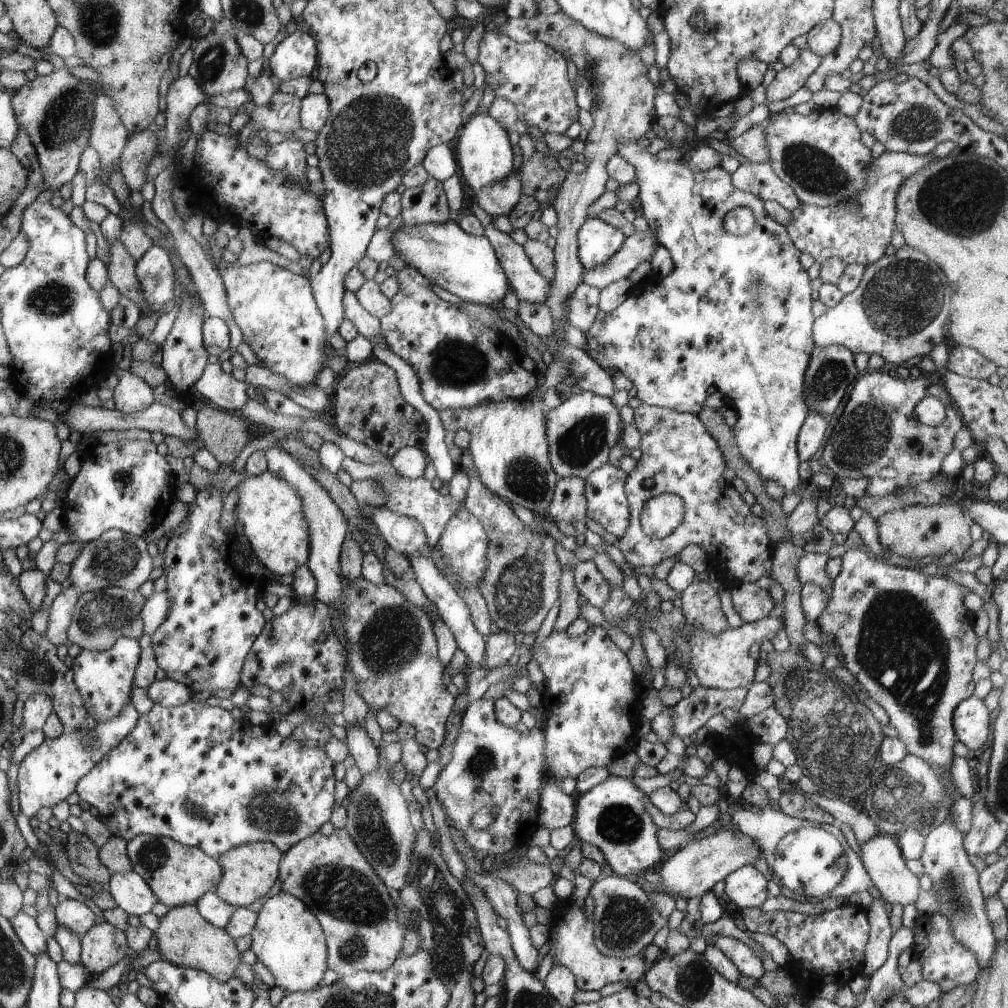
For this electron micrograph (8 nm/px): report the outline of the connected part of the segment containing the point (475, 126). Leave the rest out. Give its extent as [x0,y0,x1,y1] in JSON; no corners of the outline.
[456,112,514,190]

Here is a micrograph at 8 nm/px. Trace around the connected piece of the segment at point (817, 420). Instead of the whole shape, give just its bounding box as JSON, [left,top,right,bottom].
[797,411,830,462]

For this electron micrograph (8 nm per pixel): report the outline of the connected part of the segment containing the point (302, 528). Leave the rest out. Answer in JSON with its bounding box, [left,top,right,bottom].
[237,469,309,577]

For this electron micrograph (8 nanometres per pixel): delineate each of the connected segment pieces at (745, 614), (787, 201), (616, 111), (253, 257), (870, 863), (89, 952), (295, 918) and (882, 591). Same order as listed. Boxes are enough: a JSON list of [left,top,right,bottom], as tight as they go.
[[731,583,775,623],[731,162,801,212],[498,10,658,321],[236,228,309,275],[861,833,922,907],[81,921,131,977],[251,891,327,994],[816,546,979,785]]

